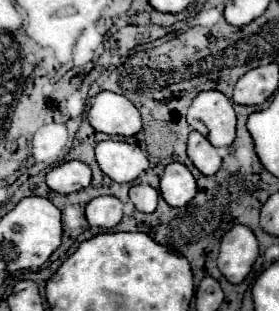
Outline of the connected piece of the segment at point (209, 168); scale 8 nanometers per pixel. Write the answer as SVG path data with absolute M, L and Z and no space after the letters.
M190 131L188 157L192 159L194 167L200 169L202 175L214 175L222 165L218 149L214 145L210 145L210 141L206 137L202 137L198 131Z

